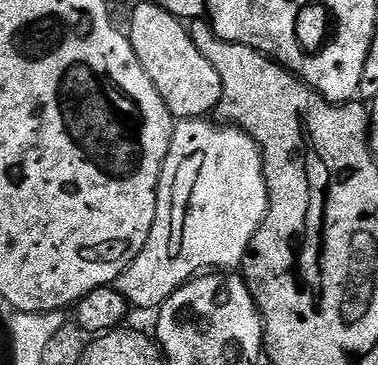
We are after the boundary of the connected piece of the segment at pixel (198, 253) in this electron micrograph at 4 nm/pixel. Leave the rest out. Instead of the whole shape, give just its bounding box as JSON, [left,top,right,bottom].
[113,118,267,309]

